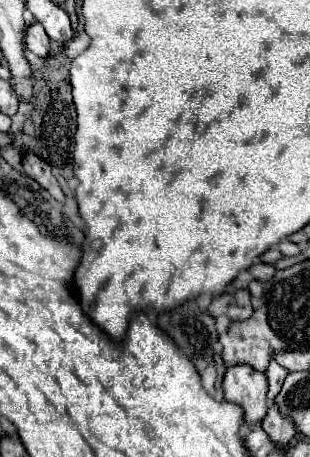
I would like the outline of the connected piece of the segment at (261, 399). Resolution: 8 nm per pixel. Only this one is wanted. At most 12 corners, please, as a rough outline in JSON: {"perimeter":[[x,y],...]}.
{"perimeter":[[231,365],[225,399],[245,409],[249,425],[267,413],[267,375]]}

